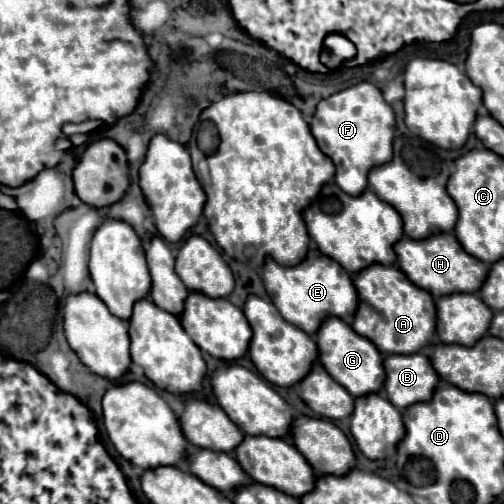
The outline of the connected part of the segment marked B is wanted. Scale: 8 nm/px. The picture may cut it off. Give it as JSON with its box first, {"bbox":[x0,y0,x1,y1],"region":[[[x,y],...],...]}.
{"bbox":[384,353,440,409],"region":[[[424,353],[410,355],[388,355],[384,359],[386,367],[386,395],[392,405],[406,409],[408,405],[430,401],[432,393],[440,381],[434,371],[430,357]]]}

